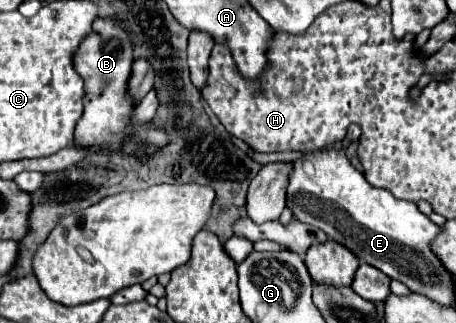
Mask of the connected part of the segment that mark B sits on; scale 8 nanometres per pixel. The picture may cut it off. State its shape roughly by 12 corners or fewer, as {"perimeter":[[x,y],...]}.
{"perimeter":[[95,19],[75,55],[85,113],[75,143],[119,149],[135,133],[165,145],[133,125],[127,97],[133,49],[111,19]]}

